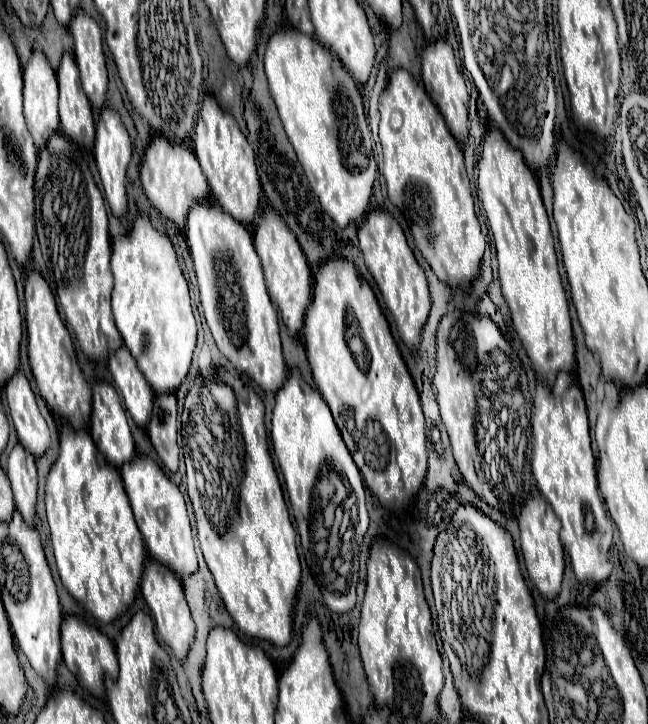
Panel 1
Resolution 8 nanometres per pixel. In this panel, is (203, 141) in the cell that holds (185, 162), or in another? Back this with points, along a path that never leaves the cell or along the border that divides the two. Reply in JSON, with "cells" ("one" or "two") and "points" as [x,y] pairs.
{"cells":"two","points":[[191,145],[194,150],[194,155],[198,158],[198,161],[200,162],[200,167],[202,168],[204,175],[206,176],[209,187],[210,199]]}

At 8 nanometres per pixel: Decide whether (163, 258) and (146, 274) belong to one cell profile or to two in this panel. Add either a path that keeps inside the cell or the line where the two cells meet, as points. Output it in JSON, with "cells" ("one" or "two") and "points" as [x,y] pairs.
{"cells":"one","points":[[152,265]]}

